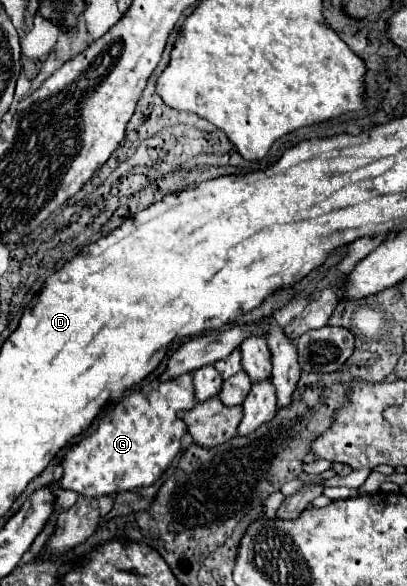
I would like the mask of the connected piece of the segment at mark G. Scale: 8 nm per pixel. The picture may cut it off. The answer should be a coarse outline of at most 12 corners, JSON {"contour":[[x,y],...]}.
{"contour":[[191,375],[133,391],[67,451],[83,497],[153,485],[187,433]]}

